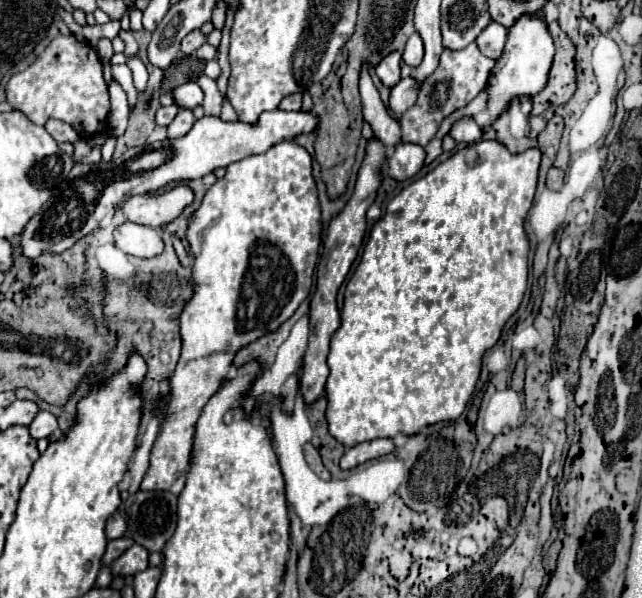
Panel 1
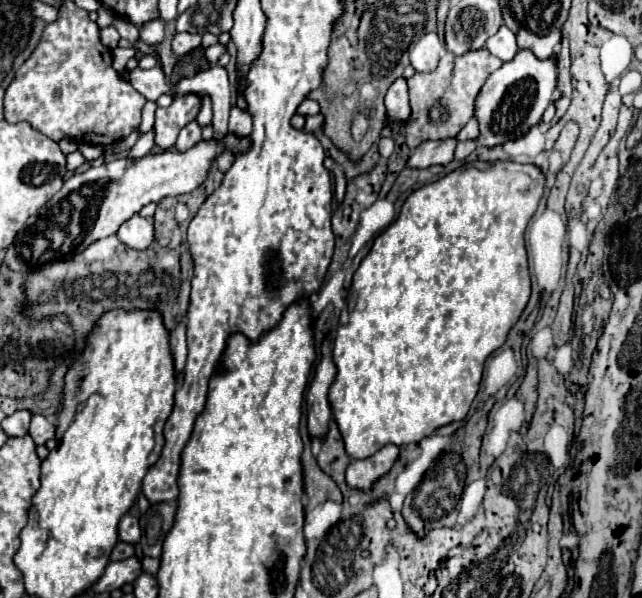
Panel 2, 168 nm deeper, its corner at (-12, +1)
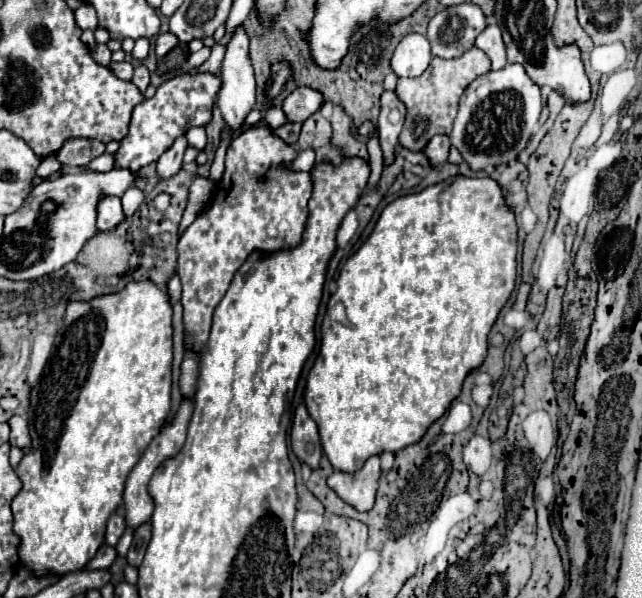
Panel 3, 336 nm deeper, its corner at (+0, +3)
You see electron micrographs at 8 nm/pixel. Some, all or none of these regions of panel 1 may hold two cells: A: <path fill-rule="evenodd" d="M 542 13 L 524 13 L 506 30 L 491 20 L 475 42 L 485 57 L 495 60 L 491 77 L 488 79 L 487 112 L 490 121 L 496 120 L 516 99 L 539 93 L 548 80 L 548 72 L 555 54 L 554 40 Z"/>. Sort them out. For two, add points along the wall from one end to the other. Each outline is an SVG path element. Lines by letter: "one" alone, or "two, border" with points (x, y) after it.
A: two, border (507, 30), (503, 51), (495, 60)

